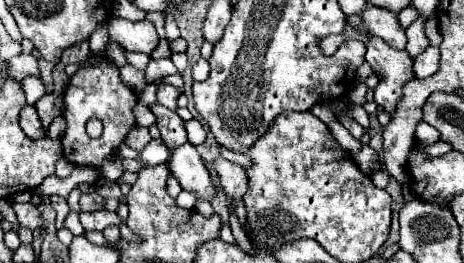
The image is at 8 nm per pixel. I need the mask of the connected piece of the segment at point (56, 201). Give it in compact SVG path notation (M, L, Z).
M58 195L50 197L50 201L52 201L52 207L54 207L54 211L56 211L56 229L62 229L62 221L64 221L66 215L70 213L68 203L66 203L64 197L58 197Z

